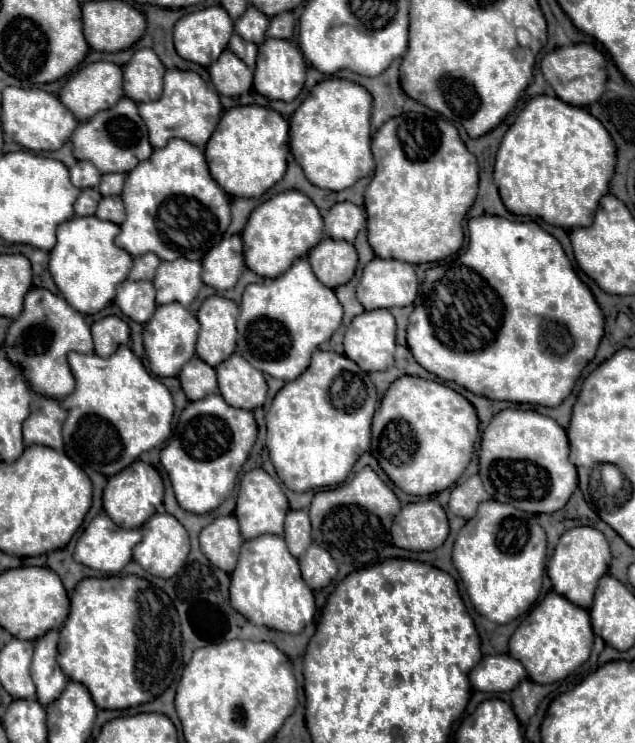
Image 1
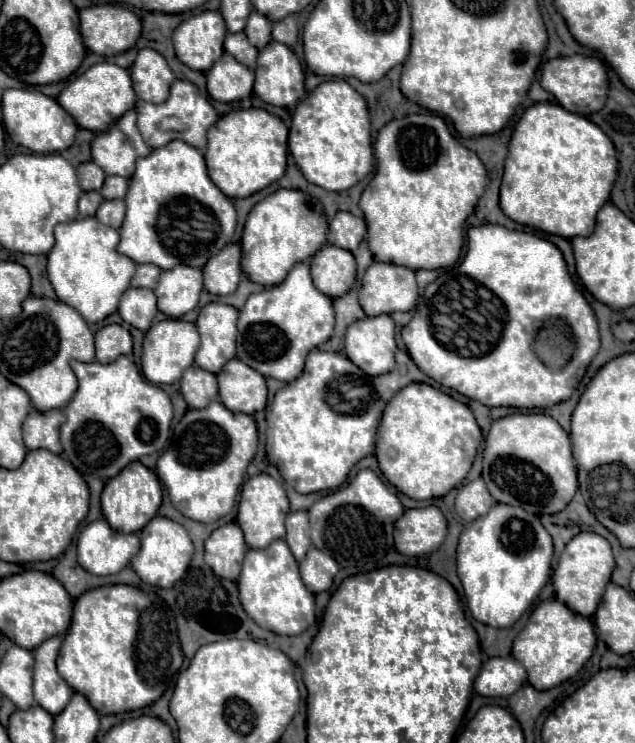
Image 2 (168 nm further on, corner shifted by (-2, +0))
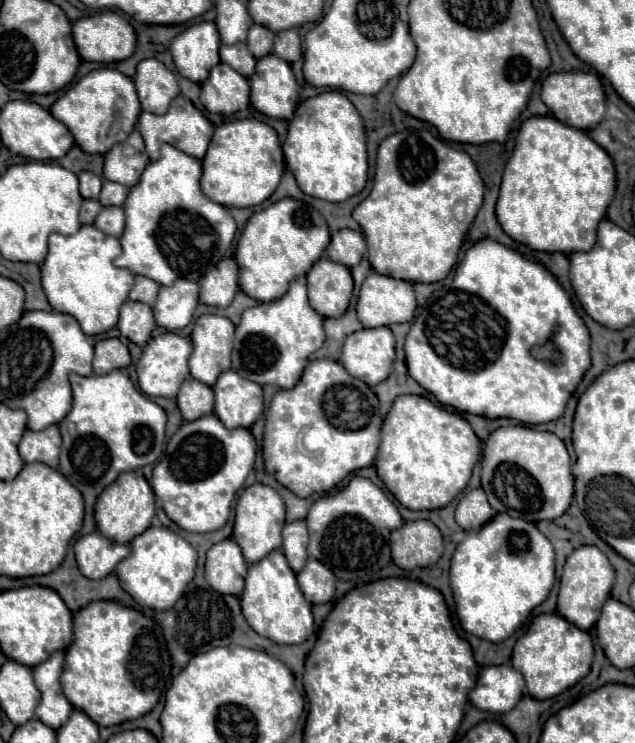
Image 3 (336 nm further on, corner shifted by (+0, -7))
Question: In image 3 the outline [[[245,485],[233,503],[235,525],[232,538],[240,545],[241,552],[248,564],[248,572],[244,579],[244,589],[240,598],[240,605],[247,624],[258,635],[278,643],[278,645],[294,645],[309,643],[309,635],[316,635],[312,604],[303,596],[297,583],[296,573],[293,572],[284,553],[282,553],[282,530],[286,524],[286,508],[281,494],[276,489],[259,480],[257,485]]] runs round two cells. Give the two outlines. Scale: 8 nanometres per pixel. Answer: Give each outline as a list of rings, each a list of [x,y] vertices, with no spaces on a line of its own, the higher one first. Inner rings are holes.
[[[259,480],[257,485],[245,485],[233,503],[235,525],[232,538],[240,545],[247,564],[257,563],[273,551],[282,548],[282,530],[286,524],[286,508],[281,494]]]
[[[276,550],[257,563],[248,564],[240,605],[247,624],[258,635],[278,643],[294,645],[309,643],[309,635],[316,635],[312,604],[303,596],[293,572],[282,550]]]

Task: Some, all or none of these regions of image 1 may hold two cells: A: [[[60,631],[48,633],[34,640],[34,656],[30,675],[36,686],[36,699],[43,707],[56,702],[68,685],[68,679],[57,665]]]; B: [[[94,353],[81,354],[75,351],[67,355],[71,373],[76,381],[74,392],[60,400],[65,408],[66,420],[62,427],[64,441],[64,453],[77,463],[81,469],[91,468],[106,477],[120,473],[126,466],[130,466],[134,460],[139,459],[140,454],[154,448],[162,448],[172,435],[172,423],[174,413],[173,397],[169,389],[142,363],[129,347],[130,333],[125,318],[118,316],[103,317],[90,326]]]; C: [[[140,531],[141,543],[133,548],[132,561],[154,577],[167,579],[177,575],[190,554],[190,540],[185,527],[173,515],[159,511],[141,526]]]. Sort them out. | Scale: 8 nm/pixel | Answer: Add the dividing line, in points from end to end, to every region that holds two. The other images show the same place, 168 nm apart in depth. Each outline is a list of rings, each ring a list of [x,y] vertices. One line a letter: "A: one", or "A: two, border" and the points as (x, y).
A: one
B: two, border (128, 344), (121, 345), (107, 357), (100, 357), (94, 353)
C: one

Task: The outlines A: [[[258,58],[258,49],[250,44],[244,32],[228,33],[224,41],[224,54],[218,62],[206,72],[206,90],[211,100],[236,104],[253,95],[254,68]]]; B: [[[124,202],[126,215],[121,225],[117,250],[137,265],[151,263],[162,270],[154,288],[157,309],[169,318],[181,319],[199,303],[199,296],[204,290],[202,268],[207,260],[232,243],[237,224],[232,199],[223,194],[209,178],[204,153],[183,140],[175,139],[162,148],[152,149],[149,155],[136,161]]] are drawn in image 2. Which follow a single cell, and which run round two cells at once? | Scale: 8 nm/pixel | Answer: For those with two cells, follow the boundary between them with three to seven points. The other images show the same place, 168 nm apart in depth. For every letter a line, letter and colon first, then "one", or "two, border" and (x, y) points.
A: two, border (224, 51), (226, 50), (253, 71)
B: two, border (201, 269), (186, 264), (177, 264), (172, 268), (162, 271)

